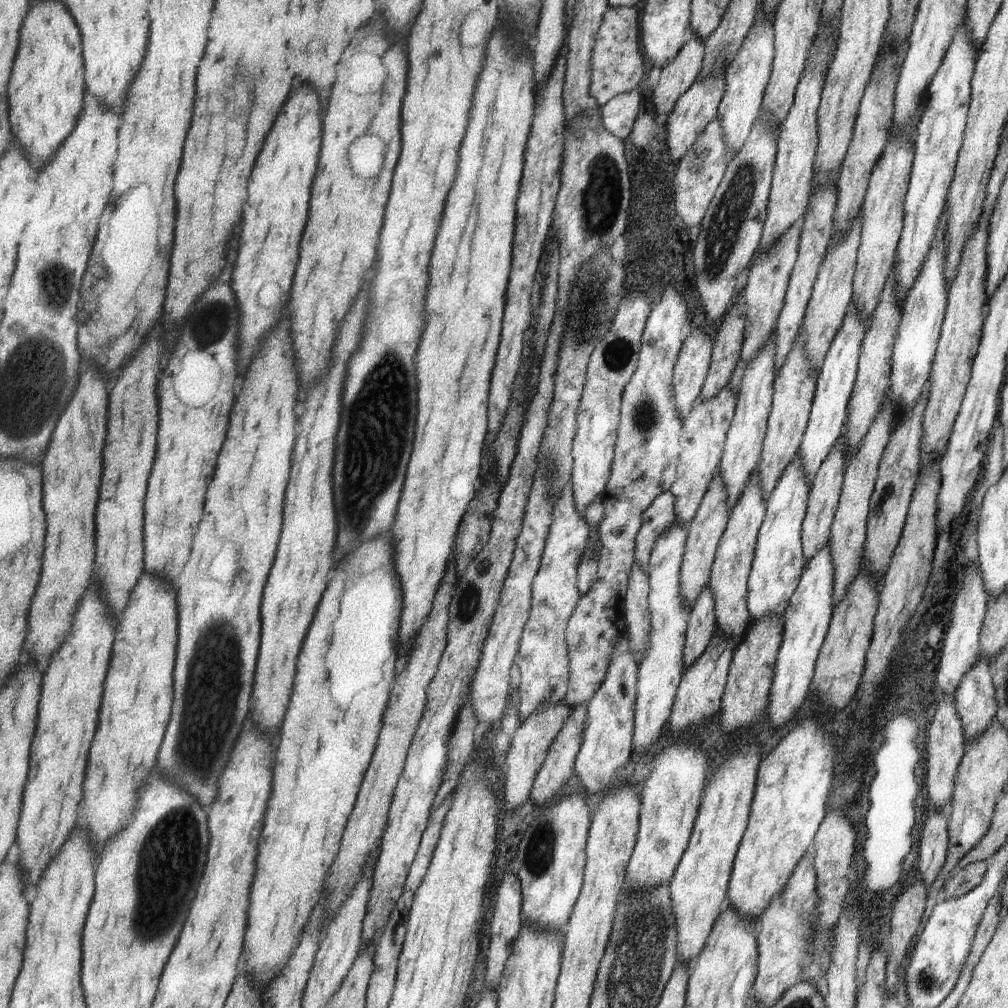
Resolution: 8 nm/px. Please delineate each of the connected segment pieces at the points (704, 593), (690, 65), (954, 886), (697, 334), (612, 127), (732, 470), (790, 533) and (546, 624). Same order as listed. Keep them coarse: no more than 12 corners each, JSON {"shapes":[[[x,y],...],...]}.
{"shapes":[[[707,584],[695,599],[686,634],[685,673],[715,630]],[[689,35],[654,88],[657,114],[670,115],[695,84],[705,46]],[[984,861],[954,869],[945,899],[963,896],[983,880]],[[692,329],[674,368],[681,420],[693,410],[713,342]],[[638,88],[601,107],[605,126],[622,141],[640,113]],[[772,338],[744,368],[717,476],[726,508],[758,466],[774,381]],[[797,452],[765,502],[750,623],[781,617],[804,567],[810,483]],[[566,484],[516,664],[522,724],[570,687],[590,523]]]}

